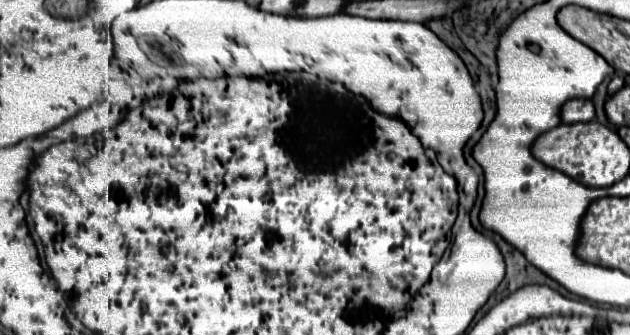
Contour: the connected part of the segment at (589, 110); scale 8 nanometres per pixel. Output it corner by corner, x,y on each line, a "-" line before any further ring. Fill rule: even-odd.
586,98
568,100
560,110
560,118
564,124
590,122
594,118
594,104
592,104
592,100
586,100

